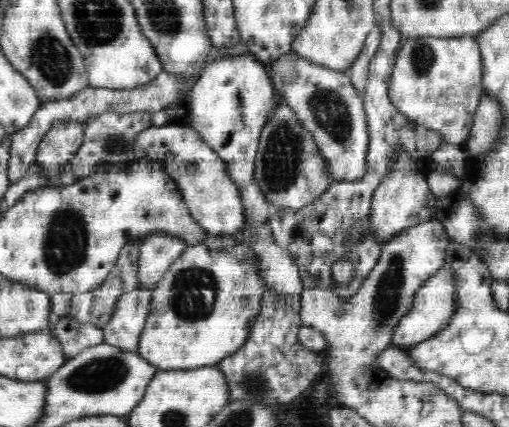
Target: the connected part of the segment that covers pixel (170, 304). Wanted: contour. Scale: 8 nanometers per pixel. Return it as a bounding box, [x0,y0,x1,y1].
[137,235,264,371]

